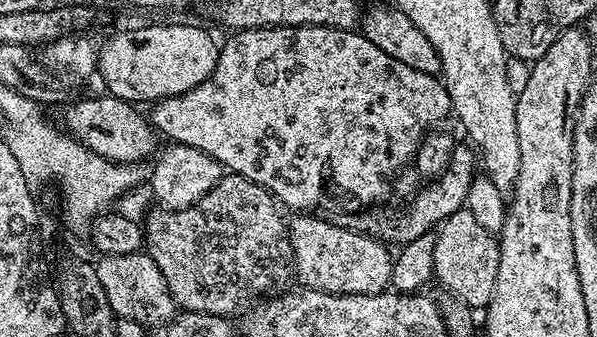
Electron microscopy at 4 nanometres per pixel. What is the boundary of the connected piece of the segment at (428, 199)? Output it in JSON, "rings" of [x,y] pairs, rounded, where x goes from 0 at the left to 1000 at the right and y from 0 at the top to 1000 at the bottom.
{"rings":[[[784,424],[765,427],[762,448],[754,460],[749,496],[737,510],[737,522],[729,528],[722,543],[712,546],[702,564],[693,593],[680,608],[683,632],[650,632],[638,656],[633,635],[616,632],[623,626],[576,632],[571,644],[566,644],[566,665],[601,691],[628,697],[645,721],[655,721],[658,730],[663,724],[663,733],[680,730],[693,709],[700,709],[700,697],[714,697],[725,688],[739,656],[744,656],[754,638],[760,638],[767,623],[782,611],[787,555],[799,519],[799,445]]]}

